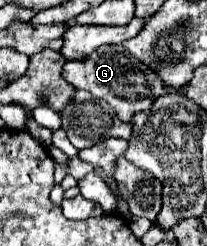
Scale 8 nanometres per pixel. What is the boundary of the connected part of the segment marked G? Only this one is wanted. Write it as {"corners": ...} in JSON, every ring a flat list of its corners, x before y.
{"corners":[[122,44,118,46,100,46,94,54,88,54,84,60,68,60,62,66,62,78,78,90,90,92,94,98,106,100,116,116,124,122,130,122,136,112,142,112,154,104,154,100,166,94,158,74,148,70,140,60,136,60]]}

